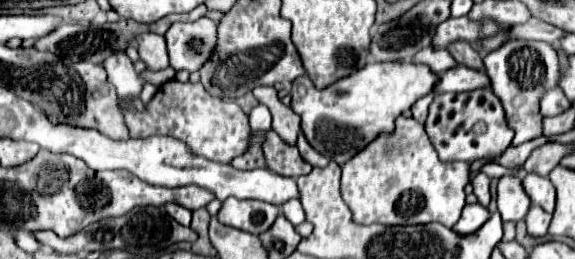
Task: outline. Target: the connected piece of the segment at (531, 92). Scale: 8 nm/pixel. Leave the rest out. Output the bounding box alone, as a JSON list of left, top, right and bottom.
[483,39,559,145]

